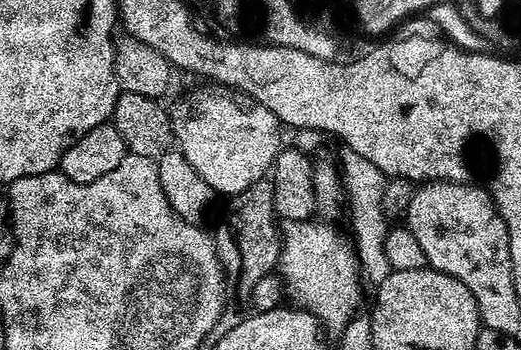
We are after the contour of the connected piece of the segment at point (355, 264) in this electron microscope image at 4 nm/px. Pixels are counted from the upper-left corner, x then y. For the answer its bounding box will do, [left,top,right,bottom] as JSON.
[279,220,363,332]

